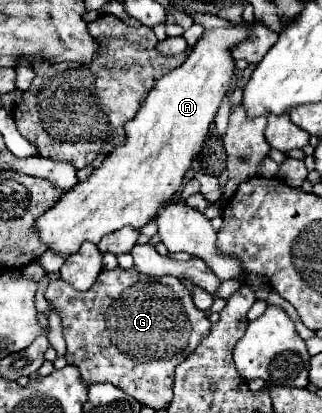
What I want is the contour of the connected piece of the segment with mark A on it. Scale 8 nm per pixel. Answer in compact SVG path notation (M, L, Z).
M242 23L230 29L204 31L188 59L156 83L136 117L126 121L126 143L106 155L102 165L96 167L86 181L66 191L62 199L36 221L36 231L48 249L68 257L76 253L84 241L98 243L106 233L114 233L126 225L142 229L156 217L156 211L180 191L184 173L208 139L210 123L228 93L234 73L230 49L248 37L246 27L248 25Z

